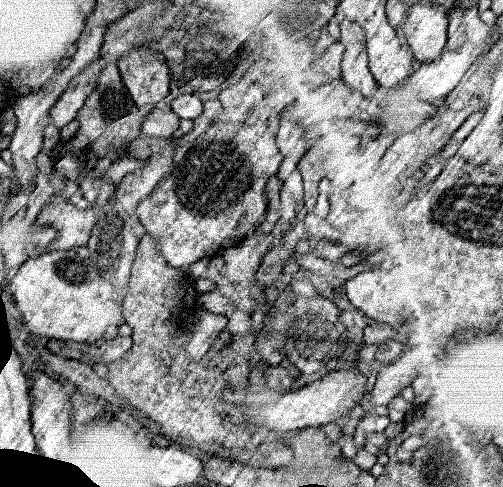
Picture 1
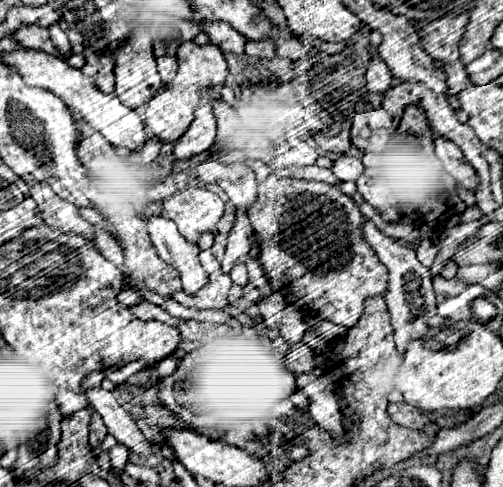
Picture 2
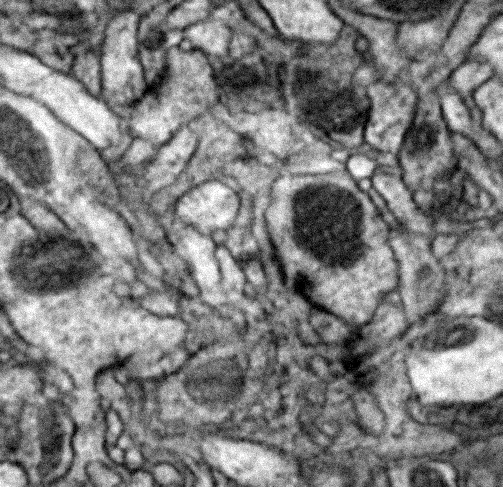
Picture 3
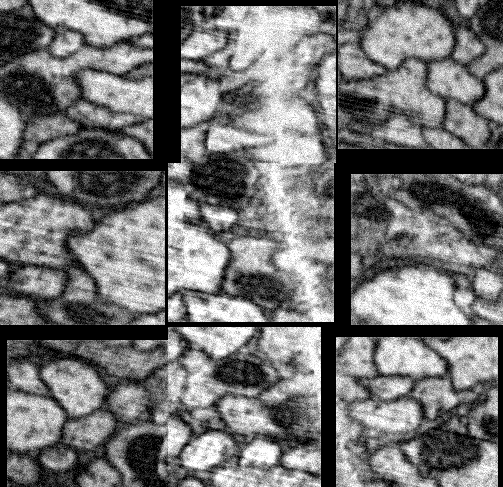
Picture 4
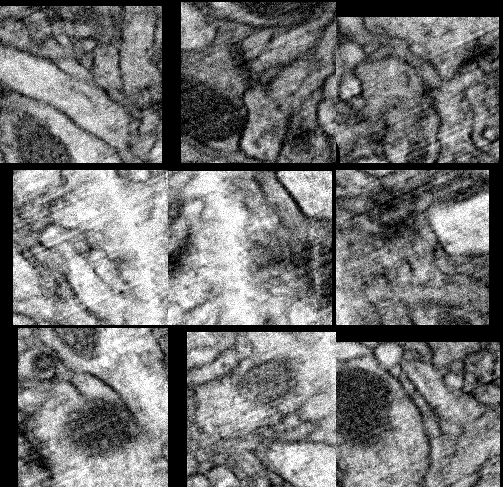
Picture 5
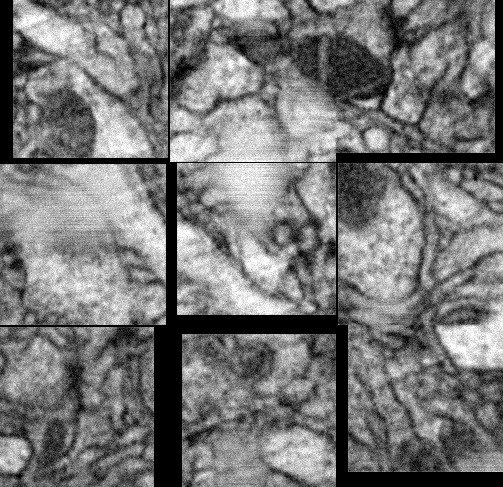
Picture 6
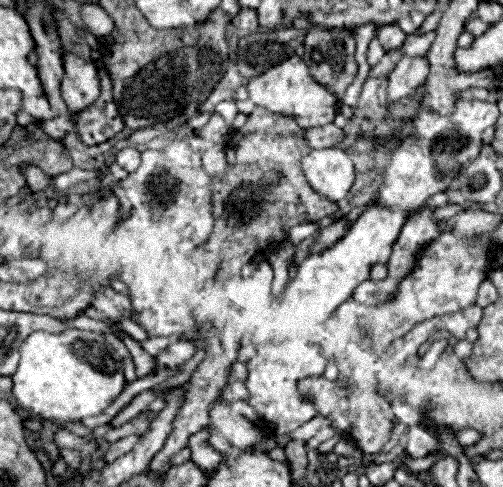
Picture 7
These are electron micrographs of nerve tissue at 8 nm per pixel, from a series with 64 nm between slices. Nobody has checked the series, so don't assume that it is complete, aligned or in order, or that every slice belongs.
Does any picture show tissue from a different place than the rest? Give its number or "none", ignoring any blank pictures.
4

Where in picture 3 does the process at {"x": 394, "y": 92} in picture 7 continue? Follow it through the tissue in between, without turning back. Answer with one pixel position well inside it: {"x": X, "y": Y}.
{"x": 46, "y": 53}

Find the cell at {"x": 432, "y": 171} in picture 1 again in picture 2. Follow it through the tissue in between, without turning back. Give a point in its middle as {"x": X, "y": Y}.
{"x": 105, "y": 244}

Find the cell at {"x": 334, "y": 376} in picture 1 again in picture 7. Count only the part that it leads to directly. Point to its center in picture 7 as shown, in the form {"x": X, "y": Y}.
{"x": 243, "y": 486}

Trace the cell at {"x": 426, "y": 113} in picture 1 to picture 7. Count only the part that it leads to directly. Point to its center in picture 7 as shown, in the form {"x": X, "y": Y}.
{"x": 333, "y": 136}

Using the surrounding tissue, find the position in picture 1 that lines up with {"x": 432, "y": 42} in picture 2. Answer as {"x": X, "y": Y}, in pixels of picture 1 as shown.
{"x": 122, "y": 4}

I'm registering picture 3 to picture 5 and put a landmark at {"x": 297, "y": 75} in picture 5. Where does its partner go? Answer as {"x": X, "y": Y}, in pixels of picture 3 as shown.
{"x": 422, "y": 69}

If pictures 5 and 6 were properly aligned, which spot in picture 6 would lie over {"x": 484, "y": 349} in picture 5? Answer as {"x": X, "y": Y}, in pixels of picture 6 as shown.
{"x": 474, "y": 137}

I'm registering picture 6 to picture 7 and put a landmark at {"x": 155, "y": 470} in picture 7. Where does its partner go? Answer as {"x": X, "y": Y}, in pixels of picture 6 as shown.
{"x": 399, "y": 420}

